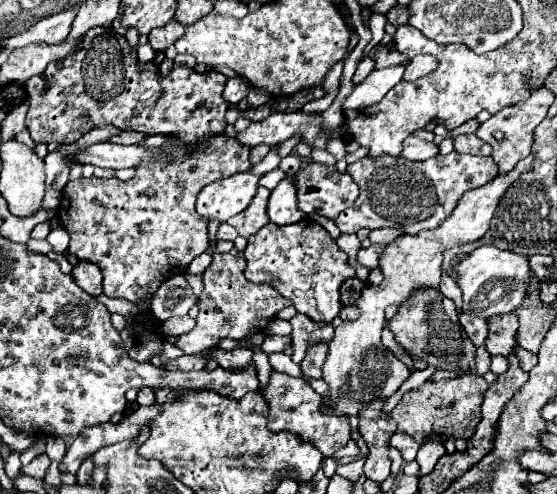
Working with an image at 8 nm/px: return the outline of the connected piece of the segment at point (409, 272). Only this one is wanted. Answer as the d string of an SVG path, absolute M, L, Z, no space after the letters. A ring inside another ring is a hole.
M534 156L524 158L518 162L518 166L508 172L506 176L498 176L492 182L488 182L482 188L466 192L456 210L436 228L436 230L424 230L416 236L402 234L398 240L390 242L382 254L380 254L380 270L382 270L382 284L378 286L368 286L362 292L362 298L356 302L360 308L360 316L354 322L342 322L342 326L334 332L334 338L328 344L328 356L322 366L324 372L324 382L328 384L328 400L334 404L332 408L322 404L322 414L334 414L334 408L348 408L352 416L358 416L358 408L362 404L370 404L370 400L386 400L392 396L400 384L410 376L410 370L406 368L404 362L400 362L388 348L382 344L382 328L386 324L384 310L390 304L402 306L418 288L438 288L442 280L442 256L446 250L454 246L464 246L470 242L476 242L482 238L488 228L490 220L494 216L494 210L500 204L500 198L504 196L506 188L522 174L530 164L534 162ZM348 384L348 390L342 390L342 386Z

